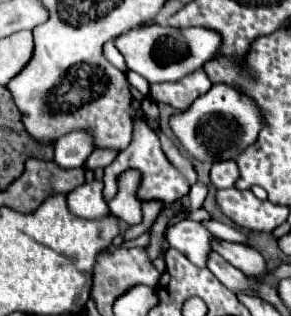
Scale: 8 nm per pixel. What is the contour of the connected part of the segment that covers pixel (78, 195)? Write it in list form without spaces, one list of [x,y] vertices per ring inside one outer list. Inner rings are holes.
[[[89,181],[81,187],[75,187],[69,195],[67,195],[67,203],[69,209],[79,215],[79,217],[87,217],[87,219],[99,219],[101,215],[109,213],[107,201],[103,199],[103,181]]]

